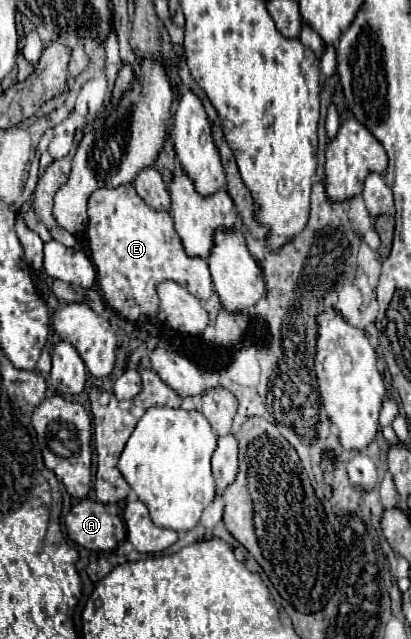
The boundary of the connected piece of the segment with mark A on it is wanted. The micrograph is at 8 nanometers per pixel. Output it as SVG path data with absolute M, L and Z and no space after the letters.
M81 499L73 505L65 517L65 527L77 545L91 551L113 551L127 537L125 523L93 499Z

